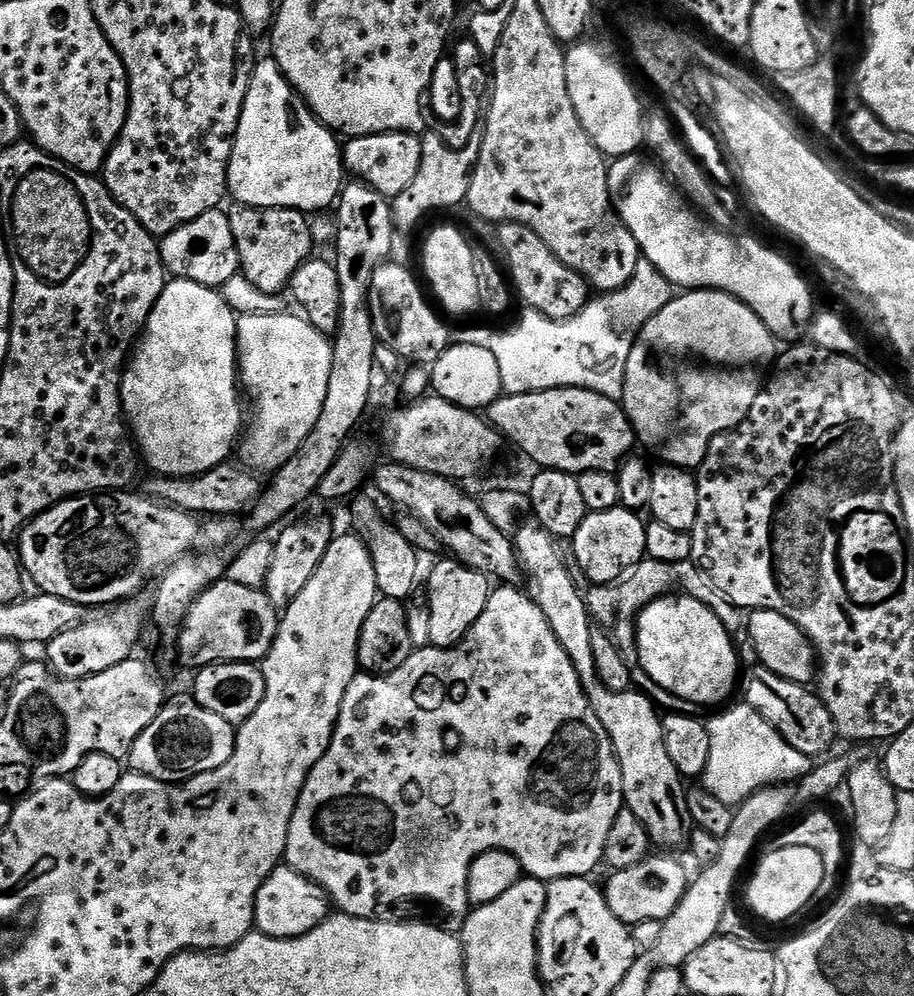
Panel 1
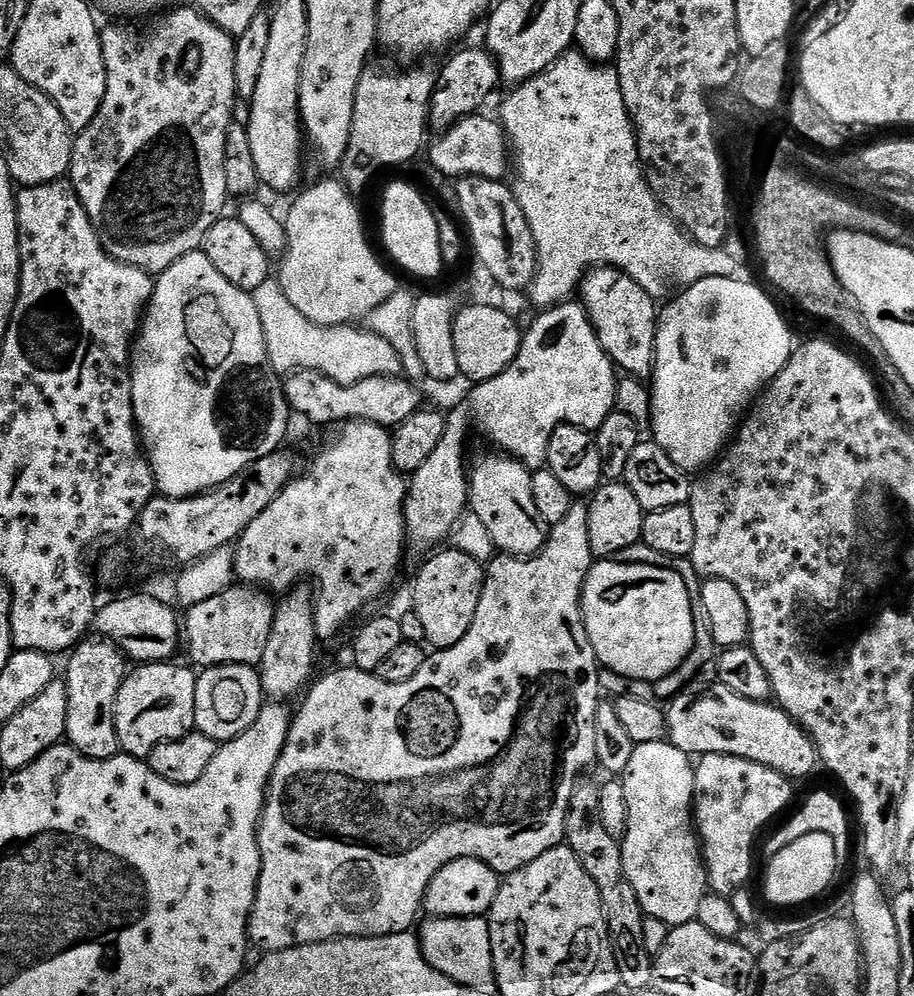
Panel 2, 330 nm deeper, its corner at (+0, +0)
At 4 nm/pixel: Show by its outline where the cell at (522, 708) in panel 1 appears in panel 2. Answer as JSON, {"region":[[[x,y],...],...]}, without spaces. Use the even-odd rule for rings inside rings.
{"region":[[[576,502],[562,522],[551,525],[542,551],[526,557],[497,554],[488,561],[482,598],[478,598],[478,611],[474,614],[470,630],[466,630],[466,638],[462,638],[462,642],[454,642],[454,646],[425,655],[422,667],[414,678],[410,678],[410,682],[382,682],[382,678],[373,673],[347,666],[337,672],[326,673],[307,689],[308,697],[292,716],[286,746],[274,766],[268,782],[268,797],[264,799],[264,812],[260,815],[260,881],[248,919],[248,938],[255,947],[257,944],[261,948],[261,953],[324,944],[327,940],[349,936],[374,938],[407,932],[413,927],[412,923],[417,923],[416,915],[424,908],[426,890],[442,866],[458,858],[474,858],[486,862],[486,866],[498,874],[507,874],[522,870],[522,866],[534,862],[534,858],[542,858],[546,850],[554,850],[565,843],[570,798],[576,785],[581,783],[583,776],[580,775],[596,764],[594,714],[602,703],[601,665],[594,654],[594,646],[590,646],[580,609],[584,583],[593,563],[588,504]]]}

